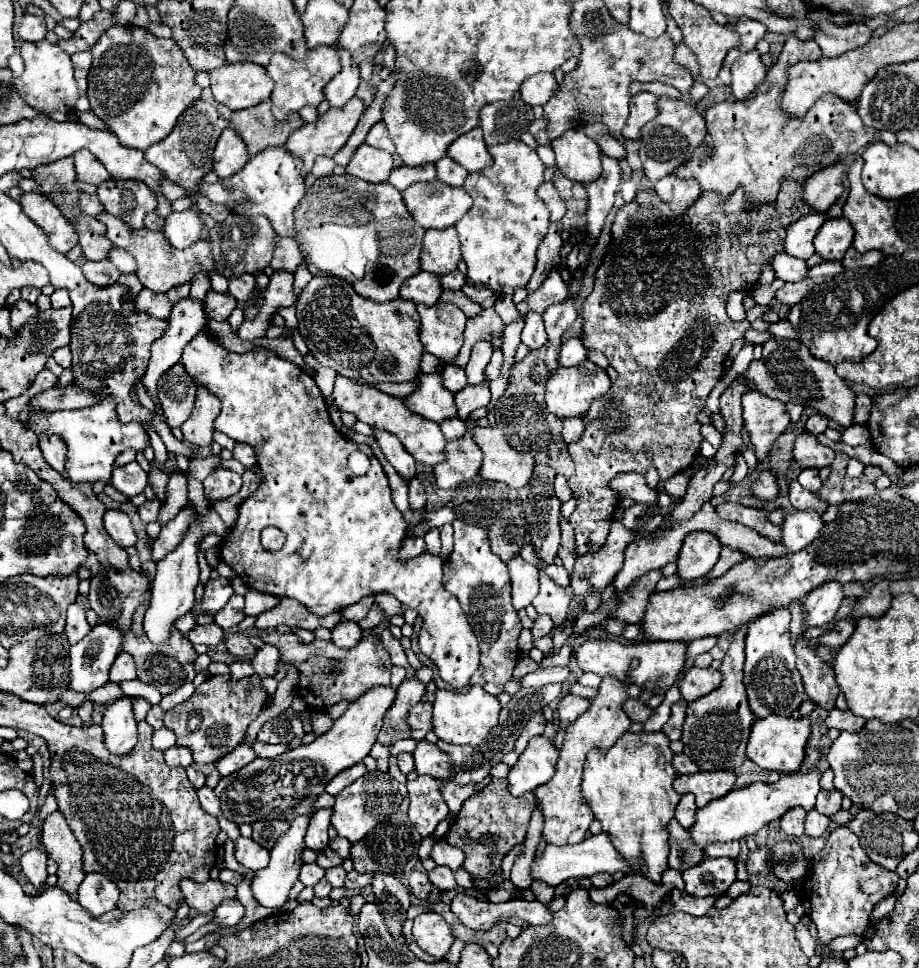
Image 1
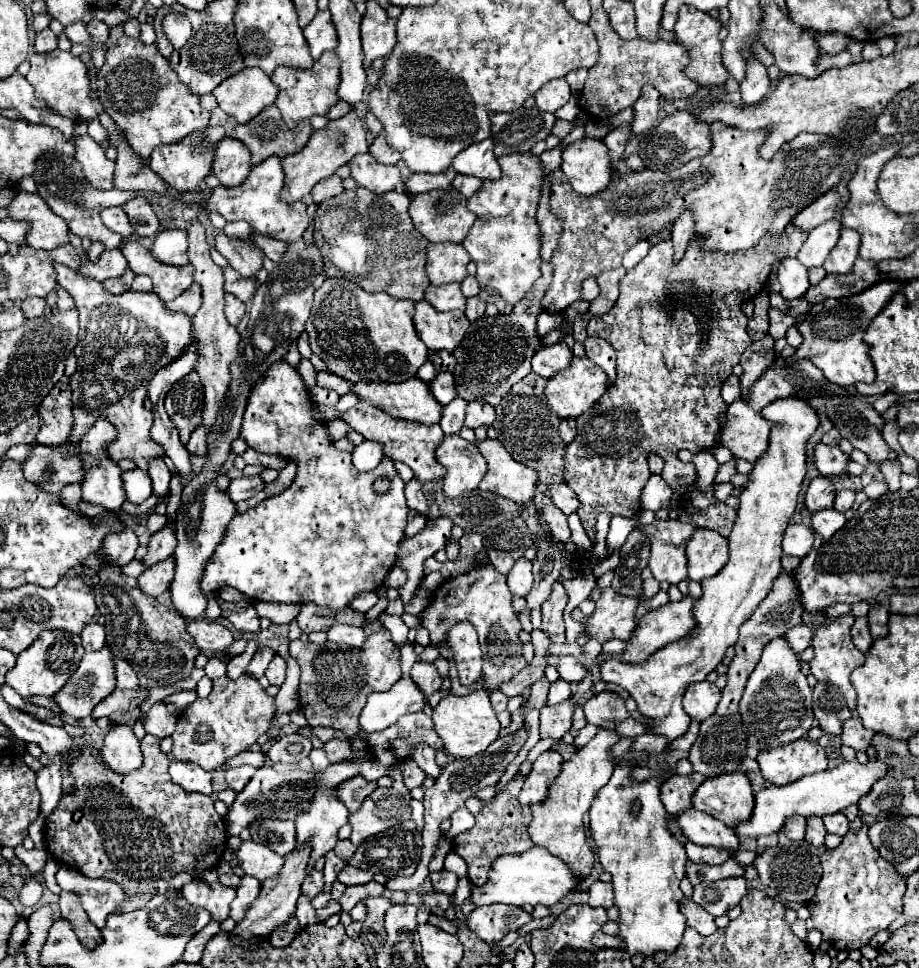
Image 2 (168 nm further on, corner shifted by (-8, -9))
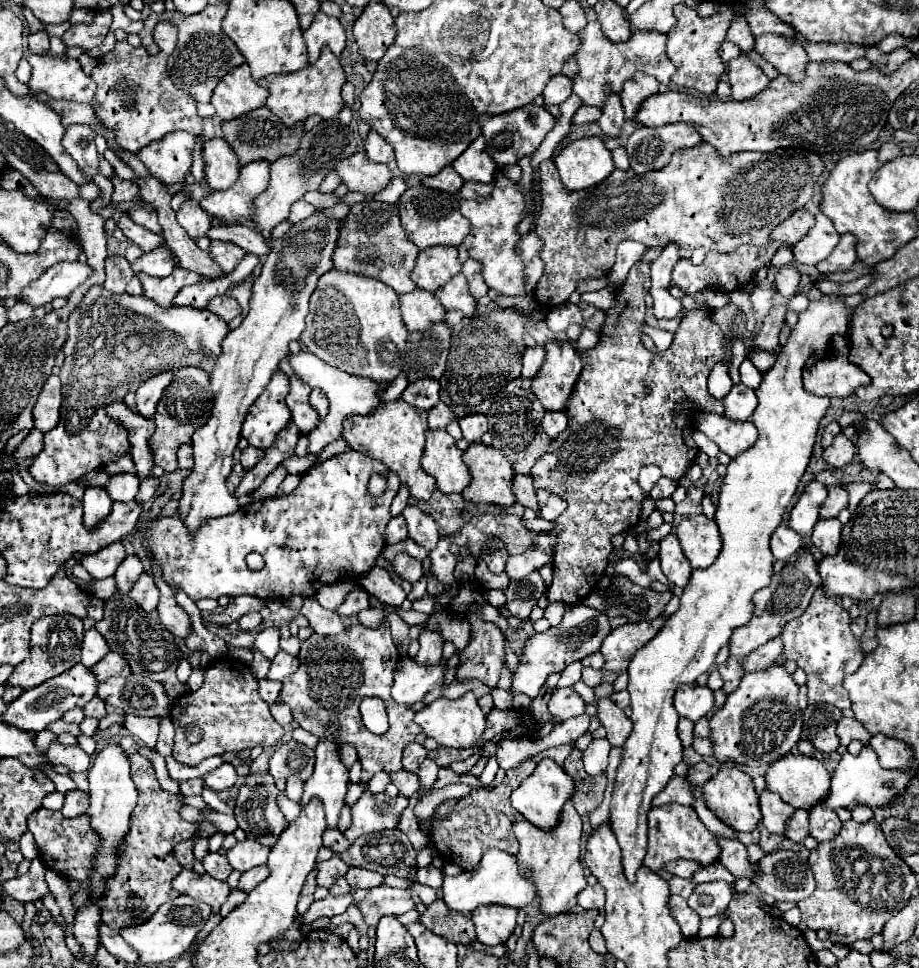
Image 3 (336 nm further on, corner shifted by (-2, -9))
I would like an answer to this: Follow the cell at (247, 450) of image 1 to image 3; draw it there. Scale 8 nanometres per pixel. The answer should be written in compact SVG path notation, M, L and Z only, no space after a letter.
M248 446L248 448L242 450L242 454L240 454L240 464L244 466L244 470L250 470L250 468L254 468L262 458L264 458L264 450L254 448L254 446Z

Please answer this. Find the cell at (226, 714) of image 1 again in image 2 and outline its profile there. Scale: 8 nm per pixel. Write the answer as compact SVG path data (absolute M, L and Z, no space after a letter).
M246 674L238 680L222 676L214 680L214 688L208 698L196 698L196 702L178 716L178 724L172 734L172 756L176 760L200 764L206 772L214 772L236 754L256 744L258 738L268 732L274 712L274 698L266 694L258 680L248 678Z

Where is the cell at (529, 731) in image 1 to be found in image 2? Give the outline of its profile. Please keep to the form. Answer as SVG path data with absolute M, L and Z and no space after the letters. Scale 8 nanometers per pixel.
M564 702L558 706L544 706L540 710L540 738L560 740L572 724L572 702Z

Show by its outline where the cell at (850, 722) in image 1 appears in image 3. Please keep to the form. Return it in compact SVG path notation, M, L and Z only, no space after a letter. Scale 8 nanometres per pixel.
M842 718L838 722L838 730L836 730L840 742L844 746L848 746L852 740L860 740L860 742L868 742L872 736L866 732L866 728L860 726L860 722L856 718Z

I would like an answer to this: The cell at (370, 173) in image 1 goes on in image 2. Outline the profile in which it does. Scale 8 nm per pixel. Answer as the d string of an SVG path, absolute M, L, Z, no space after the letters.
M368 152L350 160L350 172L358 186L364 186L376 194L394 190L400 184L400 170L396 166L378 164Z

